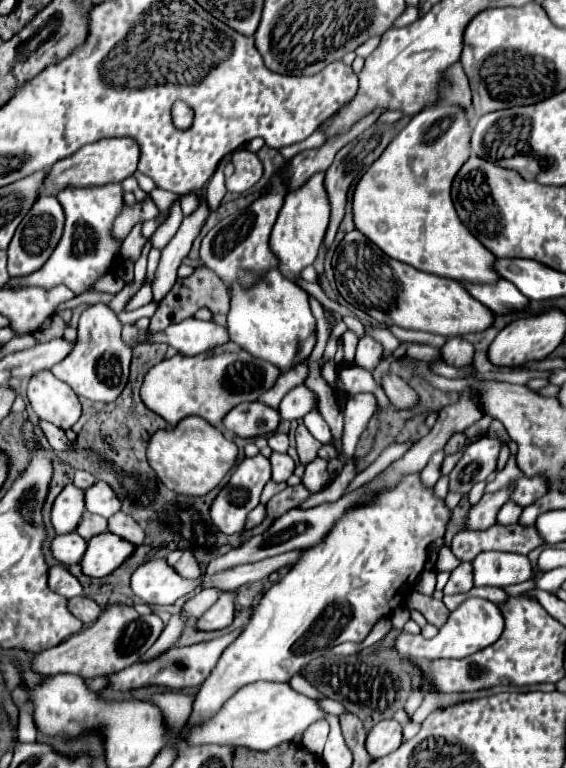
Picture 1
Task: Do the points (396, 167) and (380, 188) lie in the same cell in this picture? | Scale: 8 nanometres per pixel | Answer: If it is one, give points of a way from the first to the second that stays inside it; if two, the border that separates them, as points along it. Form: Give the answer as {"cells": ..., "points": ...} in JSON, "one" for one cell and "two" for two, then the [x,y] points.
{"cells":"one","points":[[389,178]]}

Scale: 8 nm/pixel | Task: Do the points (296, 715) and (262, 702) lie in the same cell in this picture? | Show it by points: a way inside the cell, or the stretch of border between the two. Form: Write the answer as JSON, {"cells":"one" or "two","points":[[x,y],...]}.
{"cells":"one","points":[[279,707]]}

